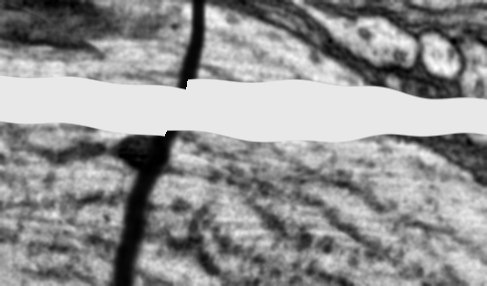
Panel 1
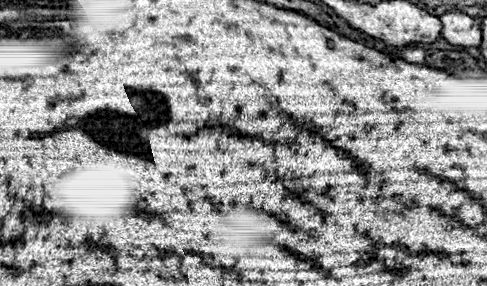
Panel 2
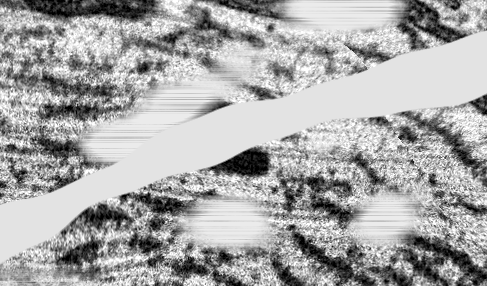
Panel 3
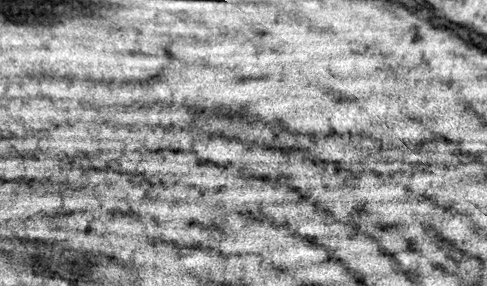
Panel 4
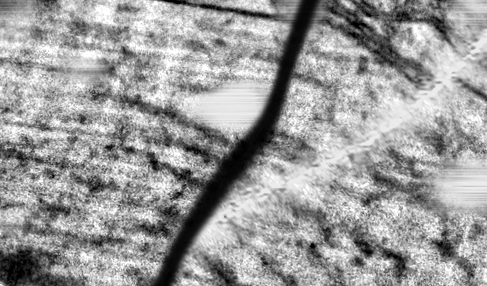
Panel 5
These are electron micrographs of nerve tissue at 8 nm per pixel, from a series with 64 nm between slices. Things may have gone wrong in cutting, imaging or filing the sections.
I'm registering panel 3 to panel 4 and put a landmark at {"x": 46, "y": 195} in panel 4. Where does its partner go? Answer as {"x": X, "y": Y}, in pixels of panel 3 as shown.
{"x": 35, "y": 189}

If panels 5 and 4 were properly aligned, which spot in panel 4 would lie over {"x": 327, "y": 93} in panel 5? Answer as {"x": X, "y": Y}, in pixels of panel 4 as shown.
{"x": 381, "y": 65}

